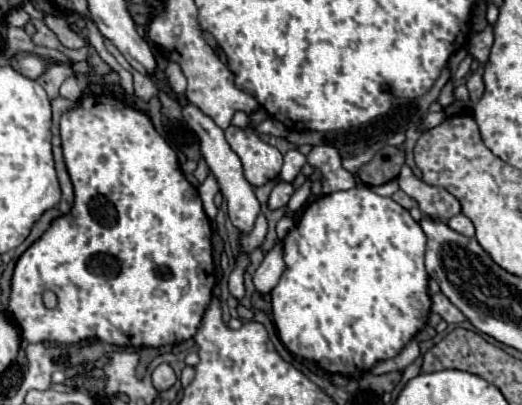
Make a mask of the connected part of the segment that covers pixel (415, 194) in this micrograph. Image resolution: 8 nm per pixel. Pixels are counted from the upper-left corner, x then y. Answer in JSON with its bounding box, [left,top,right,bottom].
[397,165,461,220]

